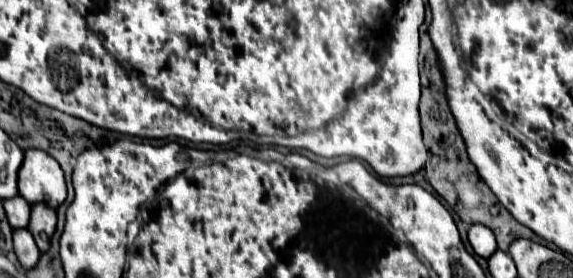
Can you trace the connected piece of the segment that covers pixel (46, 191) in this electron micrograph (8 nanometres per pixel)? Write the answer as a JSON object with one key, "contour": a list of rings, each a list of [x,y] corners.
{"contour":[[[27,148],[25,160],[19,168],[19,194],[29,202],[43,202],[51,208],[63,204],[65,176],[59,162],[45,150]]]}

